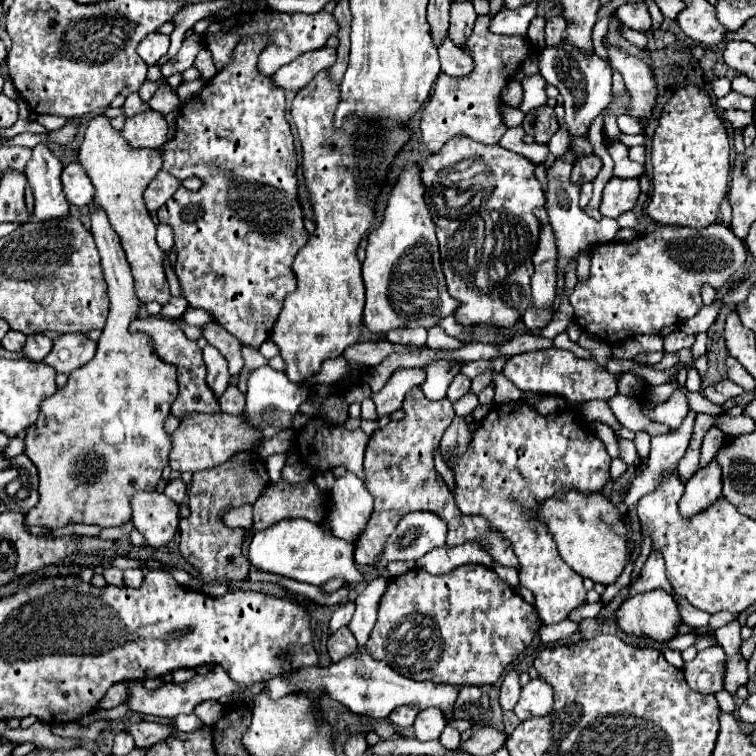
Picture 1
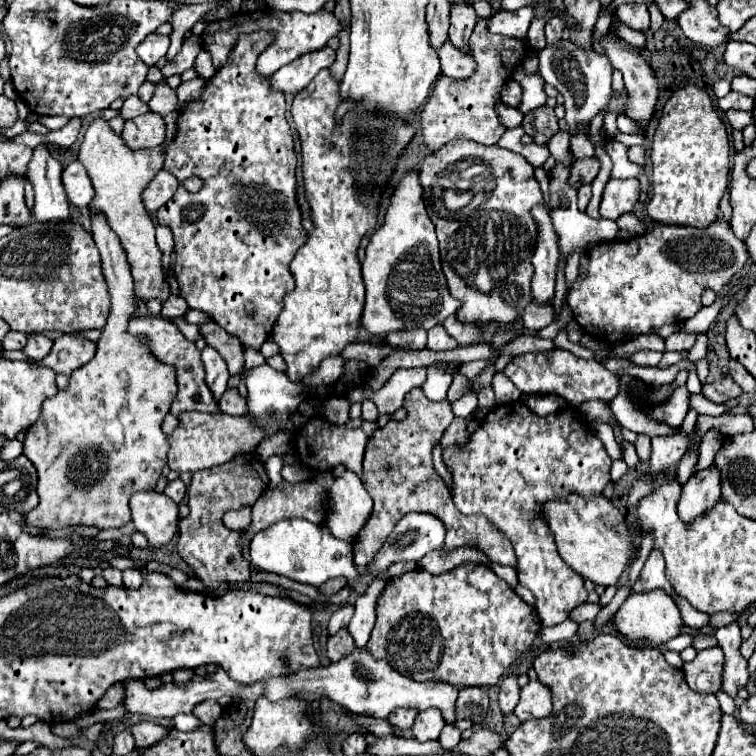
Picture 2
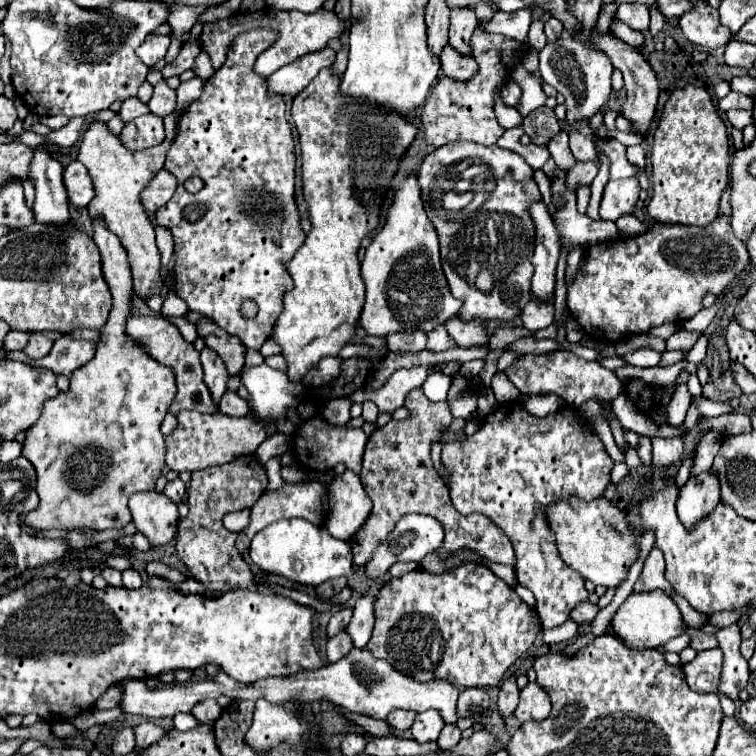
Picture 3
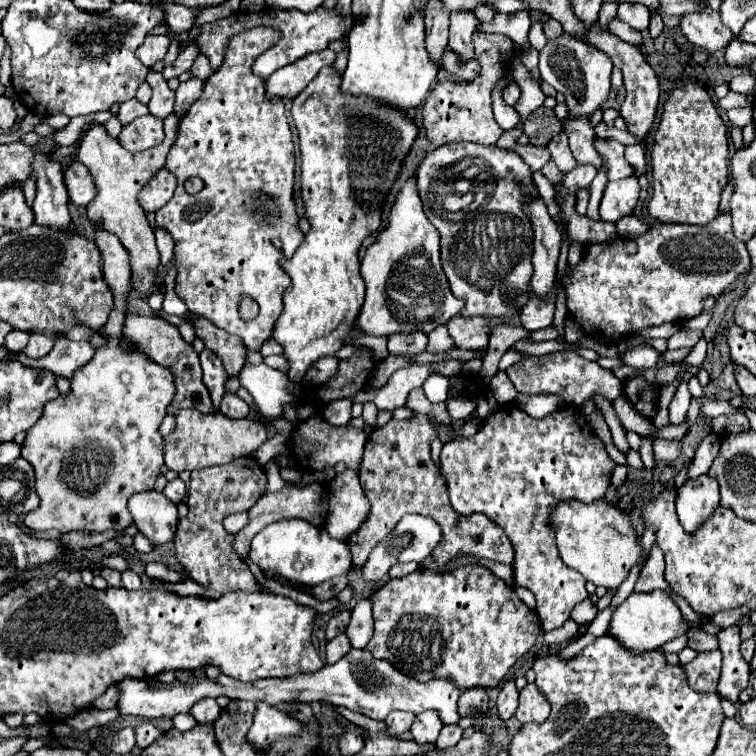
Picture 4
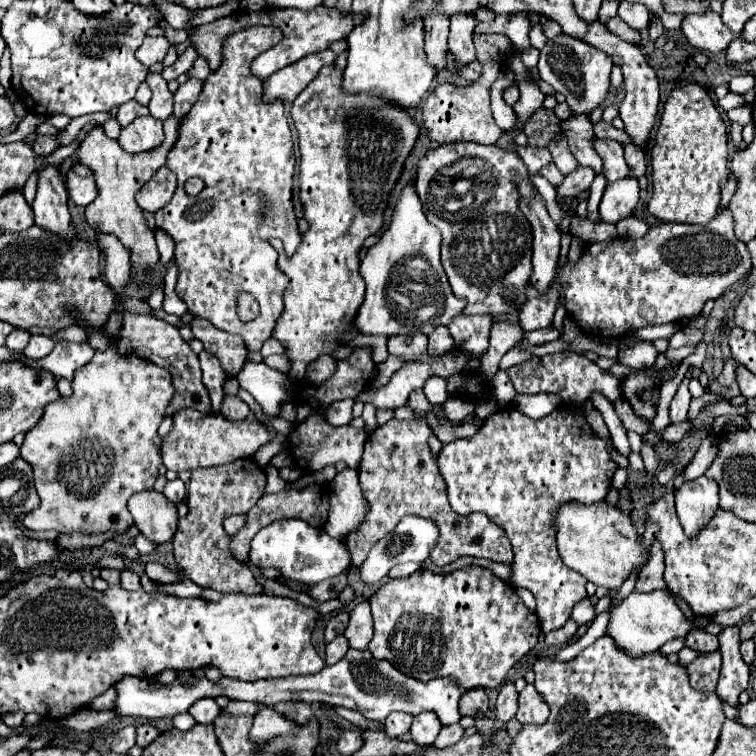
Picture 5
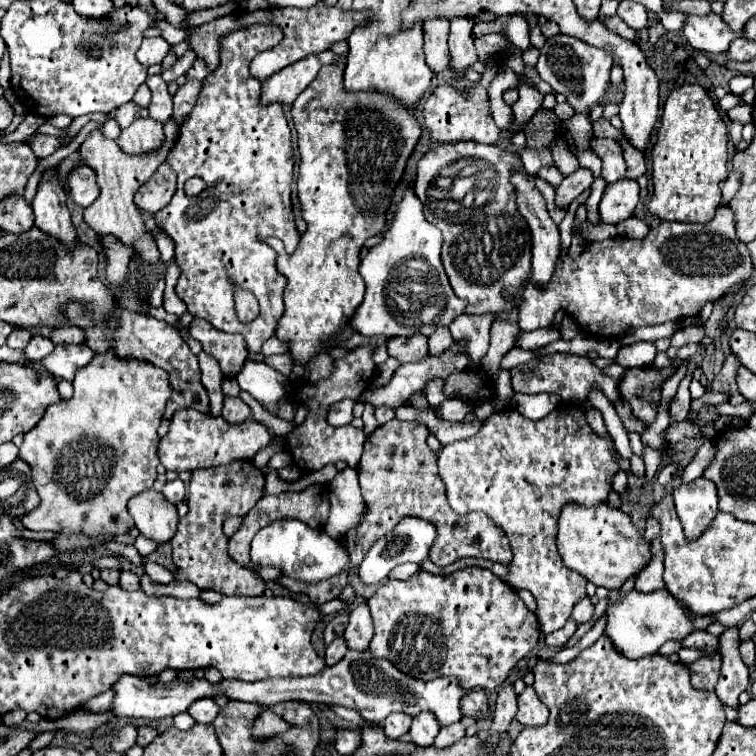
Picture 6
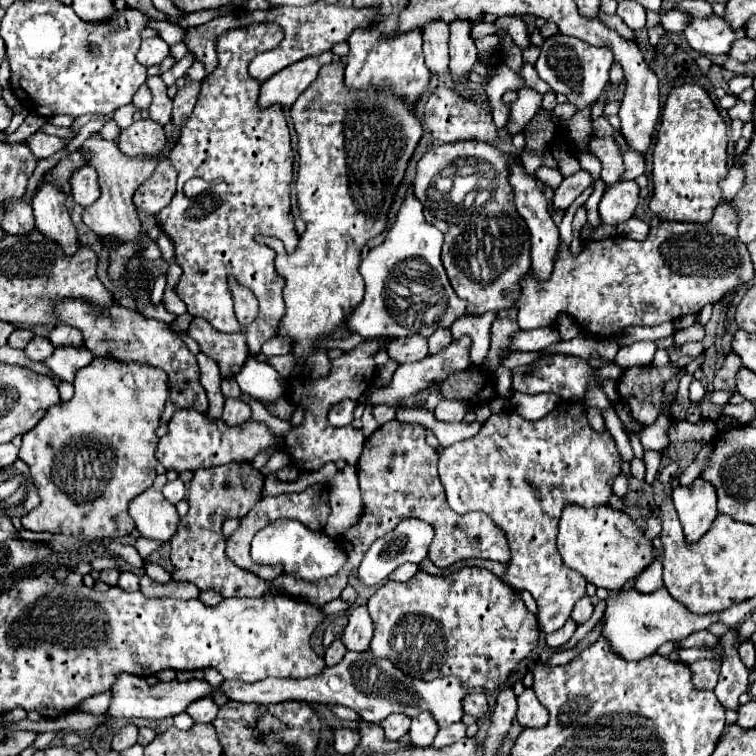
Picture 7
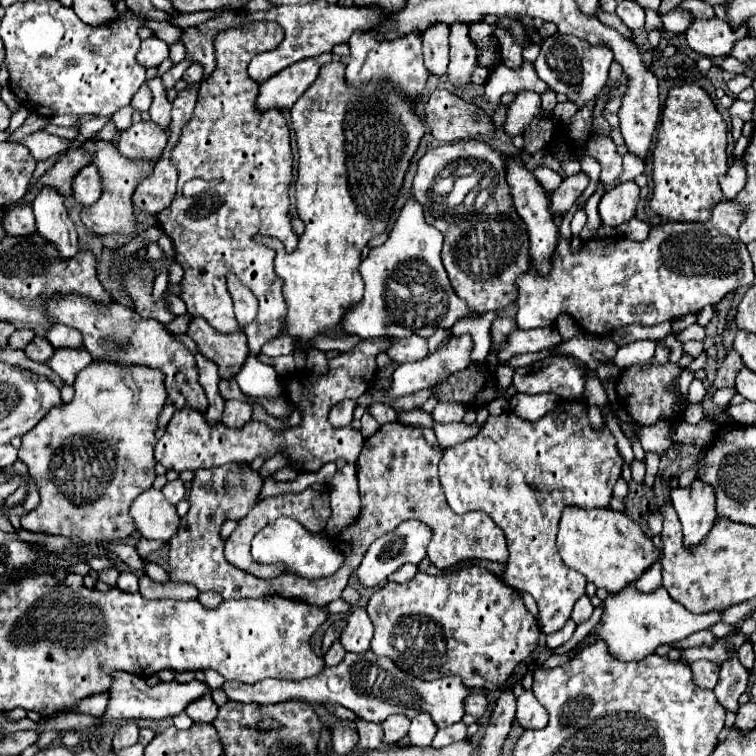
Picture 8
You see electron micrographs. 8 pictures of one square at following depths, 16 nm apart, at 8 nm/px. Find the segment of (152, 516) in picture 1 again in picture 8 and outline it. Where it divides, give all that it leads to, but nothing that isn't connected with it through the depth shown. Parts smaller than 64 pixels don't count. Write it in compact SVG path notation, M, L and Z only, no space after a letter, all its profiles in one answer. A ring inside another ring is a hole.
M150 488L142 492L132 502L132 518L146 540L162 540L168 542L178 532L180 516L176 514L176 506L164 500L160 490Z

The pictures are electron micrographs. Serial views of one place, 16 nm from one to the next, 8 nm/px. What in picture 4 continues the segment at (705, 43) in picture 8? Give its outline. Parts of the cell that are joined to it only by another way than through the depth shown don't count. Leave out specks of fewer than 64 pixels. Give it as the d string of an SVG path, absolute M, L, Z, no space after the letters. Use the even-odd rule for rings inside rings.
M704 8L702 12L686 14L682 18L680 30L684 32L690 44L704 48L708 52L718 52L736 38L736 34L732 34L730 28L722 24L720 14L714 12L712 8Z

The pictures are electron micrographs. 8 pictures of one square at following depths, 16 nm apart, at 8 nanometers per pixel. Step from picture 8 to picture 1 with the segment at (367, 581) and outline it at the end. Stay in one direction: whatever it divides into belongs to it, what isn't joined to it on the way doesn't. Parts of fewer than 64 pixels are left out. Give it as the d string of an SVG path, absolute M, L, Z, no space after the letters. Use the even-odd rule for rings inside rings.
M412 512L404 516L400 524L394 528L392 536L388 536L388 542L384 544L384 552L380 552L380 556L376 558L374 568L384 570L394 560L418 560L426 552L444 546L444 540L446 540L446 522L442 518L438 518L432 512Z

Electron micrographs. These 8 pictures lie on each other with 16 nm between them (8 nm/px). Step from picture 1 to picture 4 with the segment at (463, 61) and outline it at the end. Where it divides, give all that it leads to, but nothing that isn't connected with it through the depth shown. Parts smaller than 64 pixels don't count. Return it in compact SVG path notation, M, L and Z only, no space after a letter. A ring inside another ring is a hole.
M444 52L444 70L452 76L454 82L472 82L478 74L480 74L480 64L476 60L468 62L468 64L456 64L456 56L452 56L450 52Z

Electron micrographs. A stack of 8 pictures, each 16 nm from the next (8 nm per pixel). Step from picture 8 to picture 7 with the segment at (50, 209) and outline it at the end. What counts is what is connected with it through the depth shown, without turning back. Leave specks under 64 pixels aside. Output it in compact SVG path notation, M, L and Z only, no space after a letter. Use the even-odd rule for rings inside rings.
M42 184L32 200L32 208L36 228L56 242L64 256L72 256L78 250L78 236L64 206L64 194L52 184Z

